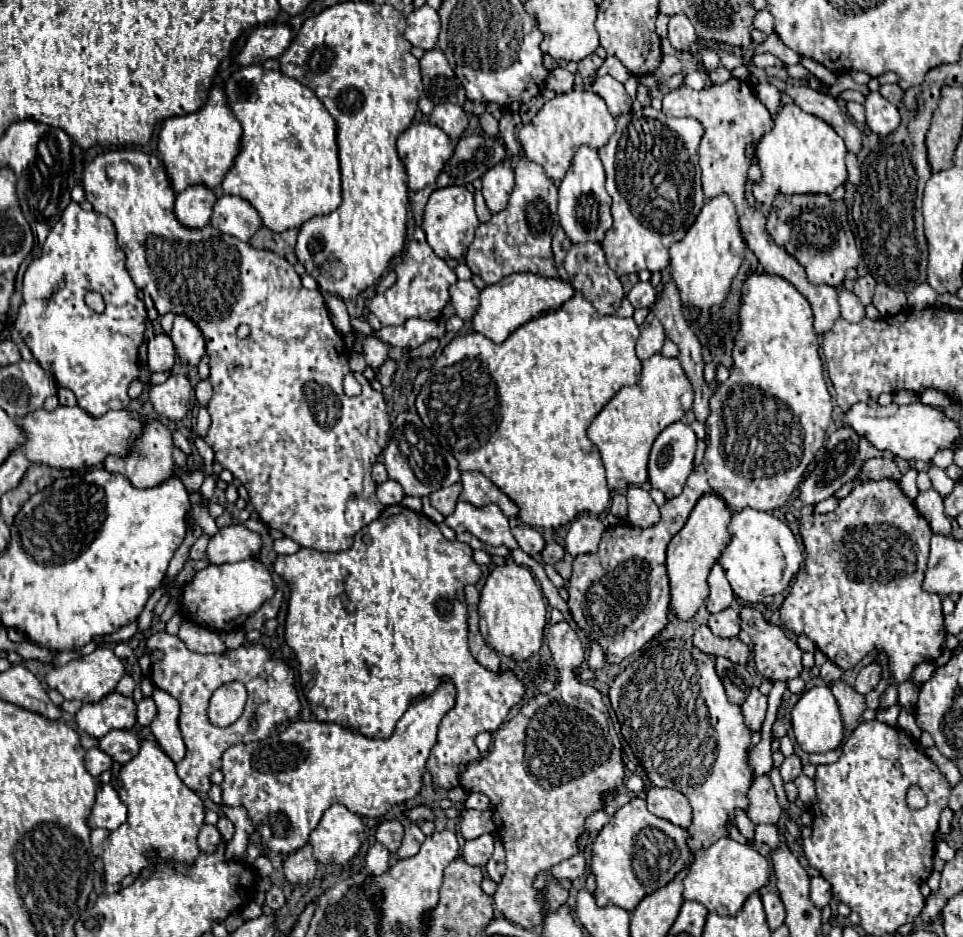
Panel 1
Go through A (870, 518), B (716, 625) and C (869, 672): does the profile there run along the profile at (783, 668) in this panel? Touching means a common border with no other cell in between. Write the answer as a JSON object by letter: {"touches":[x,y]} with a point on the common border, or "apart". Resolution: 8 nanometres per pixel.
{"A":{"touches":[786,631]},"B":{"touches":[739,618]},"C":"apart"}

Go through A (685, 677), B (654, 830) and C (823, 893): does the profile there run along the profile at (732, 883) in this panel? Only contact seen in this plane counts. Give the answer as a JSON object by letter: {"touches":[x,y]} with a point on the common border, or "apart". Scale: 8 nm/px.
{"A":{"touches":[713,842]},"B":{"touches":[693,860]},"C":"apart"}

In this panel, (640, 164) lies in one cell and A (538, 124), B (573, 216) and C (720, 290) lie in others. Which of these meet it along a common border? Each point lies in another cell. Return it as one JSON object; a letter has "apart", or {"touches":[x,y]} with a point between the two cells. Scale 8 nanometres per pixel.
{"A":{"touches":[611,136]},"B":{"touches":[607,193]},"C":{"touches":[685,232]}}

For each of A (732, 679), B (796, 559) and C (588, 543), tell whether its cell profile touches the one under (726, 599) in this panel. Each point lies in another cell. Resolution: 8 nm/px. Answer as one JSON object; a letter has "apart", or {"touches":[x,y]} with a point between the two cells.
{"A":"apart","B":{"touches":[727,580]},"C":"apart"}

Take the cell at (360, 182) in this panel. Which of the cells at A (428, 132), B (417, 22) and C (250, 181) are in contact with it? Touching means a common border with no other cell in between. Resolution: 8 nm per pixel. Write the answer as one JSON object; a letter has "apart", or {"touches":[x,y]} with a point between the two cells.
{"A":{"touches":[401,159]},"B":{"touches":[405,37]},"C":{"touches":[336,140]}}

